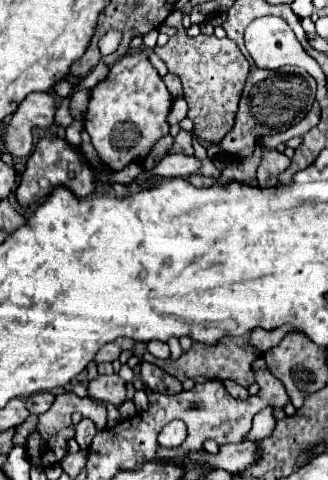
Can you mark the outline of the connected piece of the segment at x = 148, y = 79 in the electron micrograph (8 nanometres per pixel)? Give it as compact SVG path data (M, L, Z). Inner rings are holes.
M130 52L116 62L110 68L110 74L90 90L90 104L84 122L102 164L114 172L124 170L134 162L144 164L154 144L170 134L168 114L172 102L172 94L144 52Z

